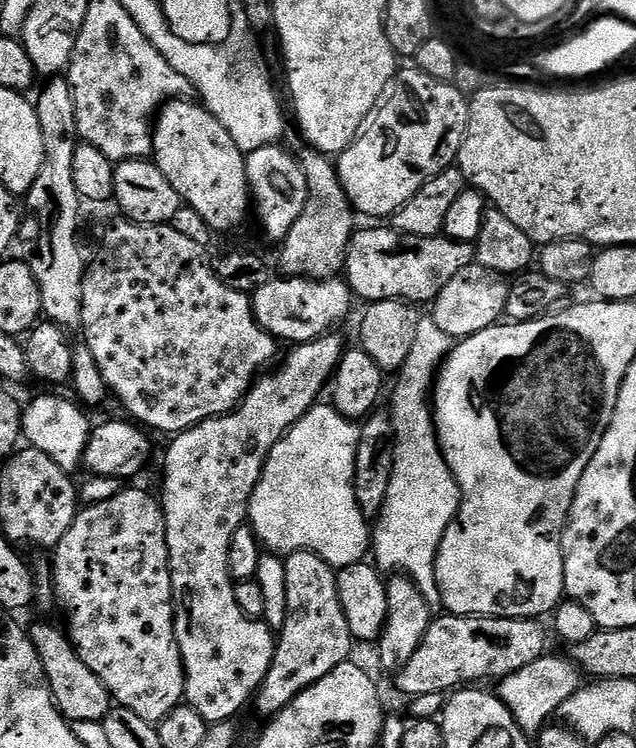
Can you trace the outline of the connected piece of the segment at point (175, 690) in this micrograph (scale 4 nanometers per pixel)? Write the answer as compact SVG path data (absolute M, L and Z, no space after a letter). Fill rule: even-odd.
M125 487L106 502L81 507L70 530L66 530L66 538L62 538L53 556L56 557L50 560L50 567L52 583L56 585L56 604L64 611L63 623L66 625L68 640L74 646L78 658L82 658L82 662L86 662L86 666L90 666L90 670L102 678L102 686L106 686L108 695L119 707L134 710L134 714L138 714L138 718L146 718L146 722L159 724L162 718L166 718L166 714L170 714L170 710L177 708L184 700L184 663L176 641L176 606L172 603L172 575L168 565L166 522L161 501L157 497L155 500L150 493L143 492L140 488Z

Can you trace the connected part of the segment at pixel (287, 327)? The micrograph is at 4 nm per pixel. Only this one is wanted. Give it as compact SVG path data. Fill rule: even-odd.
M289 276L287 278L273 278L261 286L257 292L251 293L254 318L278 342L289 340L289 345L305 344L316 340L320 336L327 336L347 318L352 312L354 293L347 279L333 278L331 280L308 280L305 276Z

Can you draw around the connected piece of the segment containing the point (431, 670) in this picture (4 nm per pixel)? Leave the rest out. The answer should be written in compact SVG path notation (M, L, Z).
M440 614L433 619L426 630L426 638L422 638L422 646L414 650L410 662L395 673L396 688L407 698L415 698L422 694L448 694L461 686L472 686L476 680L484 680L487 676L503 678L514 674L514 670L522 670L522 666L530 666L538 657L545 655L548 636L539 619L519 620L505 616L454 616Z

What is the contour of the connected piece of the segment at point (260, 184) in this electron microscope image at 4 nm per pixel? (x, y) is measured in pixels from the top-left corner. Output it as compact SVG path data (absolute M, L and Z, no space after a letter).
M280 144L262 146L262 150L247 153L246 178L248 191L254 201L254 216L260 219L261 230L275 242L283 242L294 222L298 222L298 217L302 215L308 197L306 174L299 159L293 153L291 156Z

